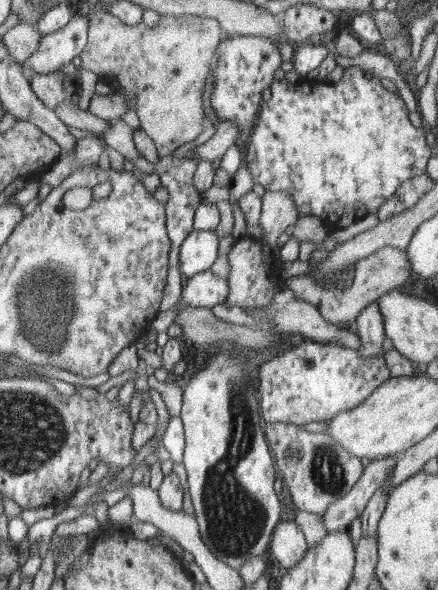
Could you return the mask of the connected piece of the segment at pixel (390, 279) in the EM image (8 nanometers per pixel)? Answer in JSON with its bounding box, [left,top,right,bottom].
[285,247,412,326]

